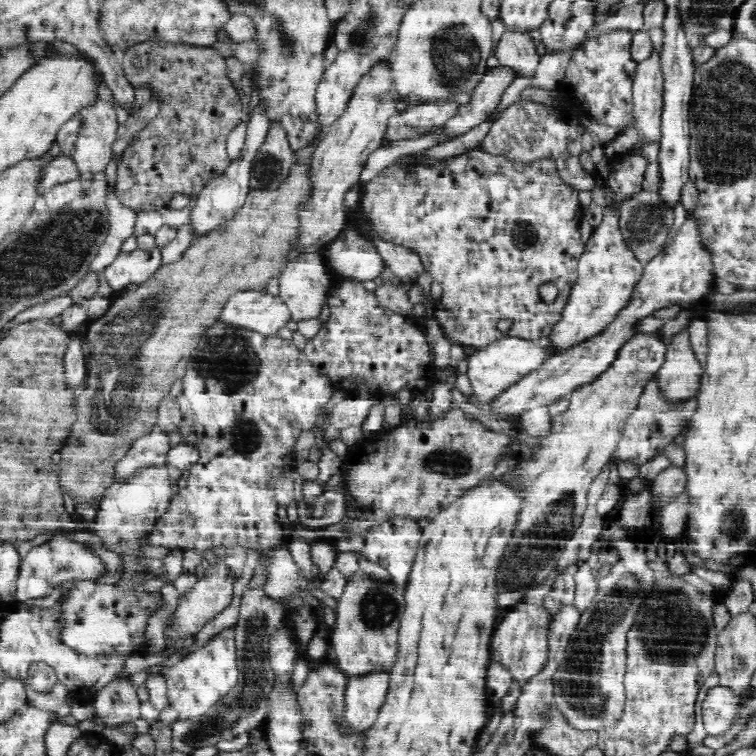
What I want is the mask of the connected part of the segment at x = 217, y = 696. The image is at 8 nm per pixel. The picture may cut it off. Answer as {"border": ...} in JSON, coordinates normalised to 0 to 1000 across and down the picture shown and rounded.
{"border":[[[308,831],[283,841],[265,860],[243,866],[241,873],[225,881],[220,899],[225,937],[233,939],[234,952],[265,952],[271,948],[316,899]]]}

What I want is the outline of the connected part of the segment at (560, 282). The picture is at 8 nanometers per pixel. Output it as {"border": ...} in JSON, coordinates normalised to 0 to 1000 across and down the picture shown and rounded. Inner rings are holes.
{"border":[[[638,190],[615,200],[612,204],[587,210],[574,210],[570,198],[563,198],[558,202],[540,204],[540,206],[526,209],[521,217],[501,228],[493,238],[479,243],[475,249],[478,251],[475,278],[488,288],[488,292],[497,300],[500,310],[515,321],[548,333],[556,341],[561,358],[566,360],[571,365],[571,370],[579,373],[585,380],[585,392],[574,399],[571,419],[582,430],[585,442],[593,450],[598,450],[611,459],[619,458],[619,460],[628,462],[640,460],[646,458],[647,452],[669,446],[688,446],[709,451],[717,444],[725,446],[731,434],[743,423],[745,407],[753,398],[757,374],[763,369],[763,353],[774,325],[766,303],[766,294],[772,286],[772,279],[769,278],[765,265],[766,254],[743,242],[733,213],[712,212],[712,214],[701,216],[680,213],[665,205],[653,205],[643,200]],[[683,296],[696,296],[709,307],[709,310],[704,310],[704,317],[701,317],[698,325],[693,325],[693,331],[680,325],[677,312],[675,312],[677,299],[683,299]],[[717,377],[733,377],[735,380],[735,394],[730,399],[720,399],[716,394],[713,384]],[[664,421],[677,423],[677,430],[669,439],[663,439],[659,435],[659,425]]]}

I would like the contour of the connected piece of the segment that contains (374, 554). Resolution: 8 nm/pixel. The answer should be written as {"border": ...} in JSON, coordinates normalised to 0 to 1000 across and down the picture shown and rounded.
{"border":[[[520,681],[515,684],[513,689],[492,696],[483,706],[483,721],[480,724],[483,738],[511,751],[522,772],[532,780],[540,772],[541,759],[554,726],[558,700],[553,694],[552,687],[545,683]]]}

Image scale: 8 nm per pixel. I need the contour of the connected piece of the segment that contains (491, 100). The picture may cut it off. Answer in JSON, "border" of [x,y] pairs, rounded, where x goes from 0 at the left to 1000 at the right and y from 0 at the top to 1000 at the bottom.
{"border":[[[669,85],[655,90],[644,89],[624,116],[622,134],[608,139],[604,152],[590,161],[590,175],[601,180],[614,179],[634,164],[646,161],[648,152],[661,138],[664,124],[683,102],[683,91]]]}

